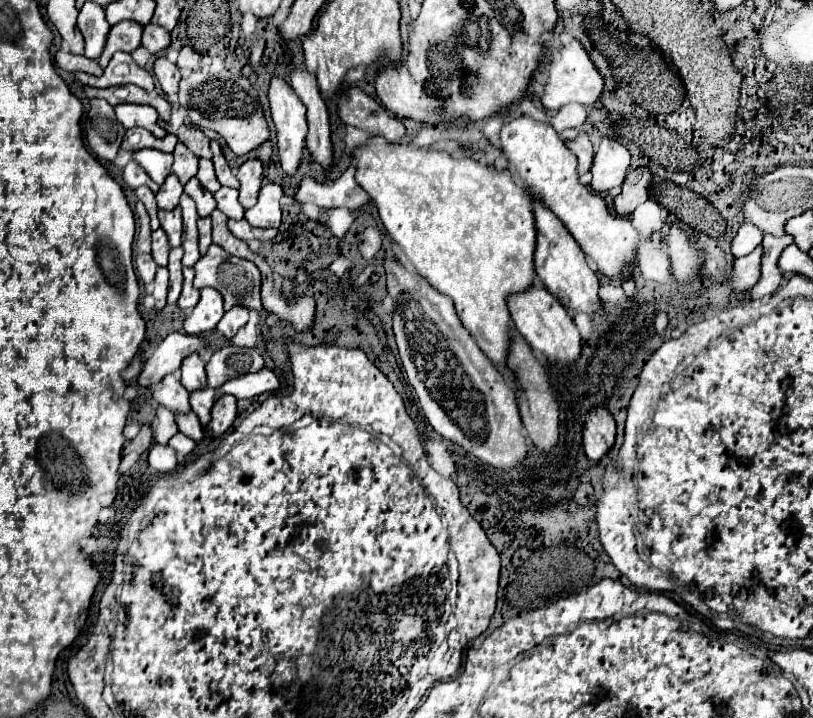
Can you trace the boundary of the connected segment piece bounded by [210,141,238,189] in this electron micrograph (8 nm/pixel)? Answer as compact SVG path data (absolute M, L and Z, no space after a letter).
M212 141L212 143L210 143L210 149L212 149L212 153L214 153L212 163L214 163L214 169L216 169L216 177L218 177L218 181L220 181L222 185L226 185L226 187L234 187L234 189L238 189L238 179L232 175L230 167L228 167L224 155L222 155L220 145L218 145L216 141Z

